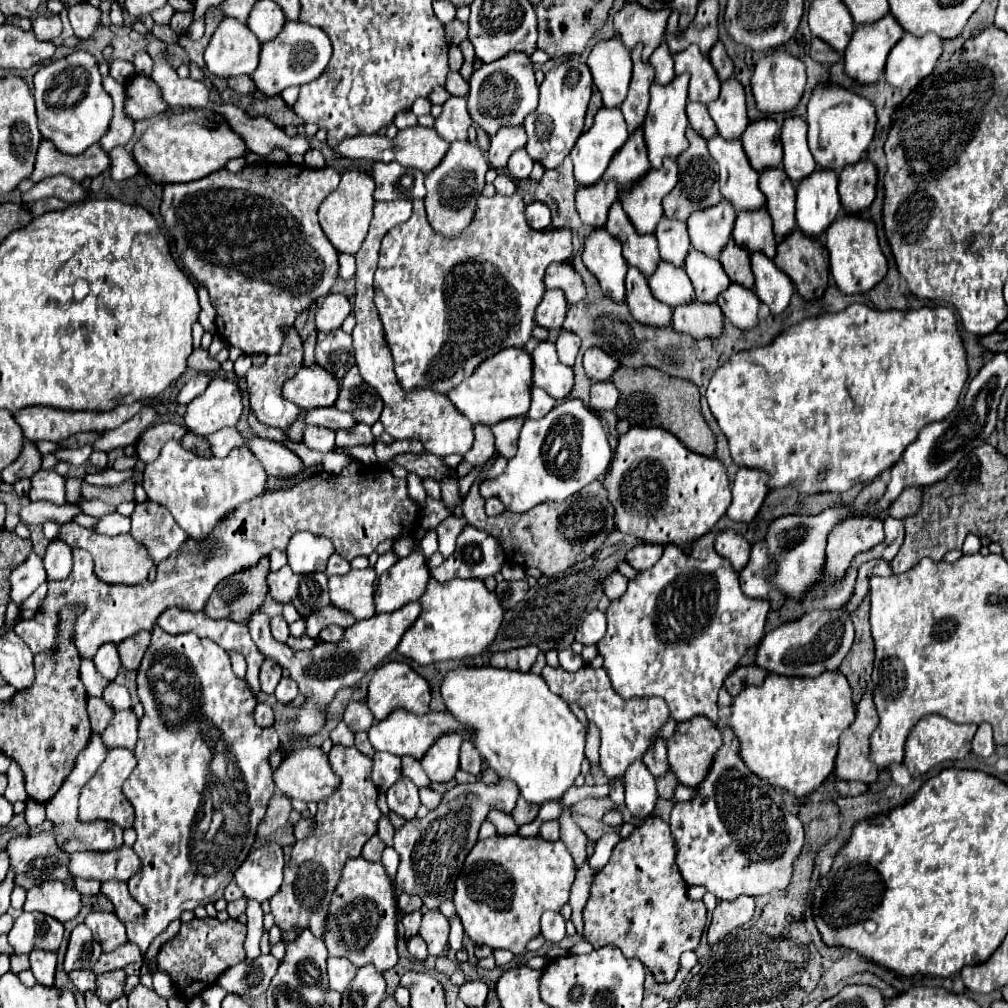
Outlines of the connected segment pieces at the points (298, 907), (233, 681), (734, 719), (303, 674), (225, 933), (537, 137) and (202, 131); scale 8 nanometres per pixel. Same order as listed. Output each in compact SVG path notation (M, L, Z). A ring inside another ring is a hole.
M333 745L333 749L329 751L329 763L333 771L341 777L341 787L333 797L319 803L319 811L315 815L317 821L315 833L303 841L283 847L285 879L281 889L271 897L271 913L275 917L275 925L281 927L285 941L293 941L305 927L311 925L317 925L315 935L321 937L329 899L341 877L341 869L349 857L361 855L361 847L375 835L377 821L381 817L381 811L375 805L377 789L369 779L371 757L359 753L355 747ZM317 873L319 873L319 921L313 919L317 913Z
M155 627L151 645L139 667L137 695L145 715L139 723L139 739L135 747L137 765L123 785L123 795L135 809L137 841L133 851L139 855L141 867L127 885L133 899L137 899L147 913L139 923L127 925L127 939L139 945L145 953L151 941L167 929L171 921L179 919L183 911L205 907L223 897L223 889L231 883L233 871L247 859L257 827L267 811L267 803L275 793L269 757L281 745L273 727L255 725L251 717L257 705L255 695L247 681L233 675L229 655L211 639L201 639L193 633L169 635L161 627ZM209 729L217 729L223 735L227 751L239 769L235 777L221 779L211 771L215 751L207 741Z
M839 671L819 677L785 677L769 673L763 685L747 687L733 699L729 725L741 741L747 767L797 797L813 793L831 773L839 735L855 721L851 687Z
M407 603L405 607L401 607L399 611L393 613L377 613L369 619L361 619L357 621L353 627L345 629L345 635L339 643L319 643L315 645L311 651L293 651L287 645L279 643L273 639L271 631L269 631L269 617L261 611L255 611L255 615L251 615L251 619L247 619L247 627L249 633L255 641L255 645L259 647L259 651L277 661L281 667L289 669L291 679L297 681L299 685L299 695L303 695L303 703L297 709L297 715L293 719L287 719L285 729L287 735L291 737L291 745L287 749L295 751L295 741L309 741L311 737L315 737L327 723L327 707L333 701L335 693L343 687L349 685L357 685L363 675L373 669L375 665L379 665L399 643L401 635L413 625L413 621L419 617L421 607L419 603Z
M209 917L193 919L189 923L183 923L181 931L161 947L157 963L161 971L165 971L171 977L177 995L181 995L183 999L193 999L201 993L201 989L211 987L227 967L233 967L245 959L245 931L245 925L241 925L235 919L229 919L225 923L219 923L217 919Z
M567 61L545 73L545 81L541 83L539 93L539 107L523 123L527 131L527 155L531 155L533 161L541 163L545 169L559 167L563 163L563 159L569 155L571 147L583 133L583 119L591 99L591 89L593 79L585 63Z
M181 111L163 113L147 127L141 139L133 147L133 159L137 167L155 183L189 183L203 179L225 167L229 159L245 155L247 147L239 135L235 135L229 125L213 111Z

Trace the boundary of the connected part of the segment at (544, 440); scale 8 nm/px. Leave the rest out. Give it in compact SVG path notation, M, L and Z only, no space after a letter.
M569 399L569 401L563 401L557 407L553 407L543 419L525 421L521 435L519 435L517 455L513 459L509 459L505 471L499 477L483 481L479 487L479 493L483 499L489 499L489 497L501 499L501 503L505 505L505 511L523 513L523 511L533 509L539 503L565 501L573 493L581 491L585 485L589 485L591 481L605 475L609 459L611 459L611 447L607 441L607 433L603 431L601 419L591 409L587 409L579 399Z

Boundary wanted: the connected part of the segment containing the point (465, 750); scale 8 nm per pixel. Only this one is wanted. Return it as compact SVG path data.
M463 741L463 745L461 745L461 769L467 773L473 773L473 775L479 775L483 769L483 759L475 751L473 743L469 743L469 741Z

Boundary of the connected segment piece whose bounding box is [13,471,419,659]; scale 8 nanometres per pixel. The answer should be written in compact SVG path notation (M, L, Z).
M323 471L315 477L311 477L309 481L299 483L293 489L265 493L259 499L251 499L251 501L239 505L235 509L235 515L227 517L225 521L219 521L217 527L213 529L213 533L201 545L195 545L191 539L187 539L175 555L169 555L165 561L159 563L155 581L147 579L145 583L139 583L139 585L105 585L93 573L91 555L83 549L73 549L73 553L71 553L73 555L73 569L71 569L69 577L65 577L63 581L47 581L47 599L41 605L41 609L35 613L33 619L29 619L29 621L21 619L13 631L19 635L19 639L23 639L23 643L27 643L31 647L31 651L35 655L43 653L43 651L51 651L57 647L59 611L65 605L83 605L83 611L77 615L77 619L73 623L73 641L75 641L75 647L83 659L93 659L97 647L101 647L103 643L119 643L119 641L139 633L143 629L151 631L155 627L155 619L167 607L179 607L179 609L187 609L187 611L203 611L209 595L213 593L213 589L219 581L233 575L235 571L241 571L245 567L253 567L261 557L267 557L273 549L285 551L289 537L297 531L309 531L315 535L329 537L335 547L335 553L341 555L343 559L351 561L359 555L369 557L377 549L377 545L385 539L399 539L403 535L413 535L417 523L419 523L419 509L407 497L407 483L403 479L395 479L387 471L363 471L363 475L357 473L351 477L329 475Z

